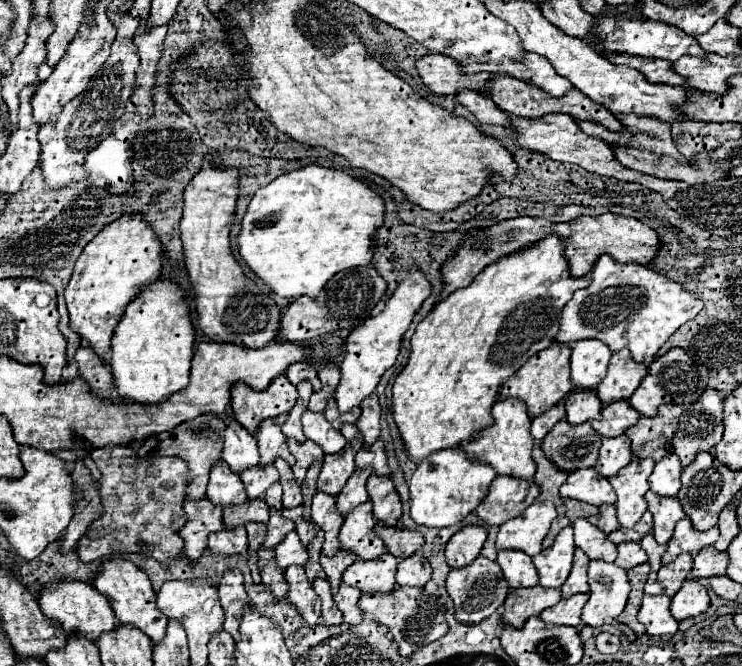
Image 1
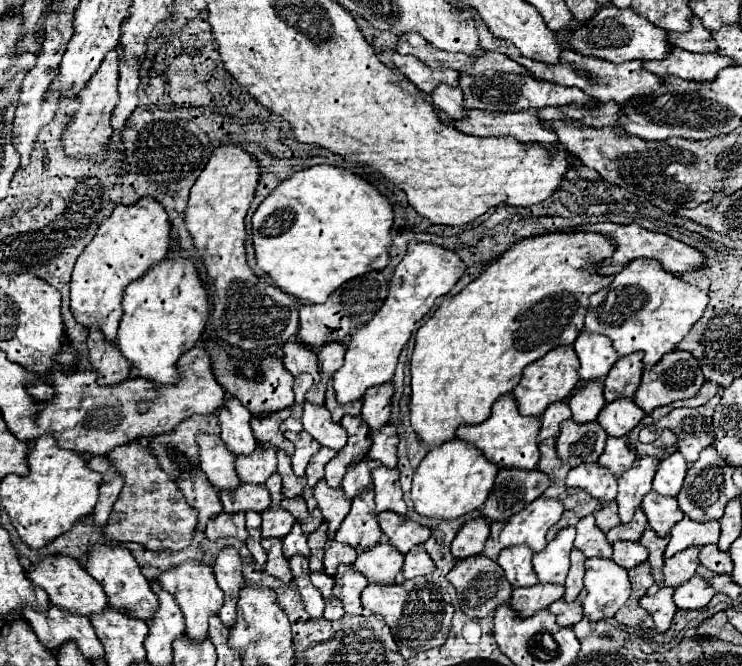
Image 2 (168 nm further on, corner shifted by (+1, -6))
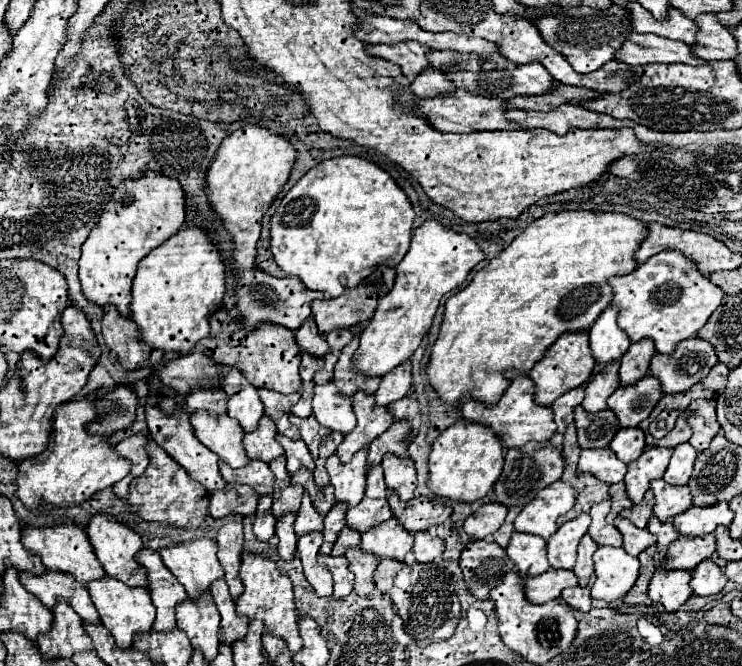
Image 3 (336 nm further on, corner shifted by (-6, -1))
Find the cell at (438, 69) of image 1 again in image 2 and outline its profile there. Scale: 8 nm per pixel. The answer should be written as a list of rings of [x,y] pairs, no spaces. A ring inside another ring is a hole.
[[[394,54],[392,62],[424,94],[430,94],[438,84],[458,86],[458,72],[452,72],[452,70],[432,70],[422,60],[418,60],[416,56]]]

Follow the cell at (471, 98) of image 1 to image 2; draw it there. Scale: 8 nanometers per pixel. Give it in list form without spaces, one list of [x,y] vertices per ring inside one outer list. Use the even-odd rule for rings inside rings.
[[[440,84],[432,92],[432,104],[440,110],[444,110],[452,120],[462,120],[468,116],[468,110],[464,108],[464,96],[460,88],[452,88],[446,84]]]

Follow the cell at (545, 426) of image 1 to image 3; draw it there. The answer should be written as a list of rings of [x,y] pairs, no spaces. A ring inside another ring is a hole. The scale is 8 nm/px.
[[[577,387],[577,389],[571,389],[565,395],[561,395],[551,405],[551,409],[555,413],[555,423],[557,423],[557,431],[559,433],[565,433],[565,427],[573,421],[573,409],[577,405],[581,405],[583,397],[585,397],[585,389],[583,387]]]

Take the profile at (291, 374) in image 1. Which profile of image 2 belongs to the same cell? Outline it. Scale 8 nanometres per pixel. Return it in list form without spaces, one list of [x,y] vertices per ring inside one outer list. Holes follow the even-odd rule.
[[[292,340],[284,344],[284,358],[282,358],[284,366],[288,368],[288,372],[292,376],[298,376],[302,372],[312,374],[314,384],[320,382],[320,374],[318,374],[318,358],[312,350],[304,348],[300,342]]]

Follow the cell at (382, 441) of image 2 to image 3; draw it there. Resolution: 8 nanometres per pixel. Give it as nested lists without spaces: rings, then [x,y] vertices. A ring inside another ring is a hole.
[[[407,395],[387,407],[395,419],[407,419],[413,427],[413,435],[419,433],[421,427],[421,411],[419,411],[419,401],[415,395]]]

